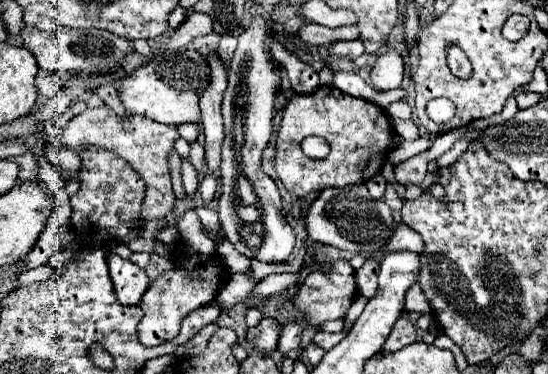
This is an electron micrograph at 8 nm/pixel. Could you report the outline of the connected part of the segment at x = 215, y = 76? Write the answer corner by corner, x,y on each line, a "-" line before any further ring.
211,52
207,56
211,68
209,88
201,94
201,122
205,134
205,158
209,170
217,170
221,166
221,142
223,142
223,120
221,120
221,102
227,88
227,70
221,58

